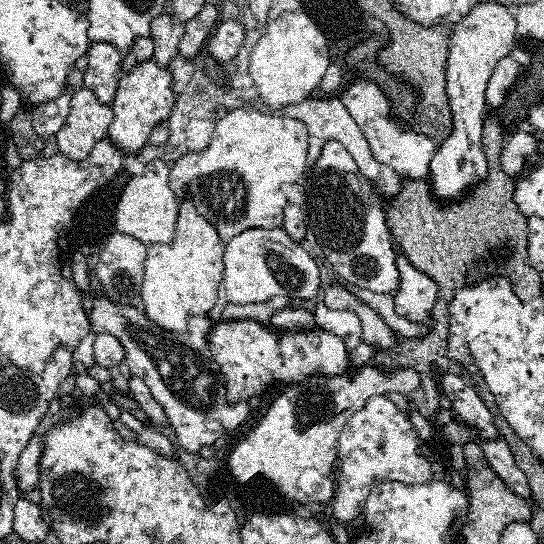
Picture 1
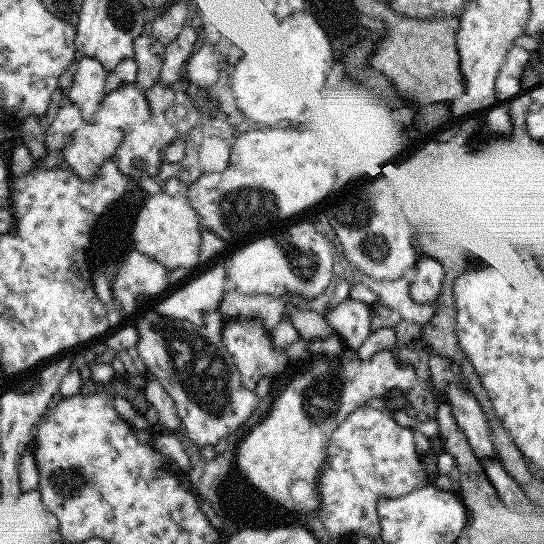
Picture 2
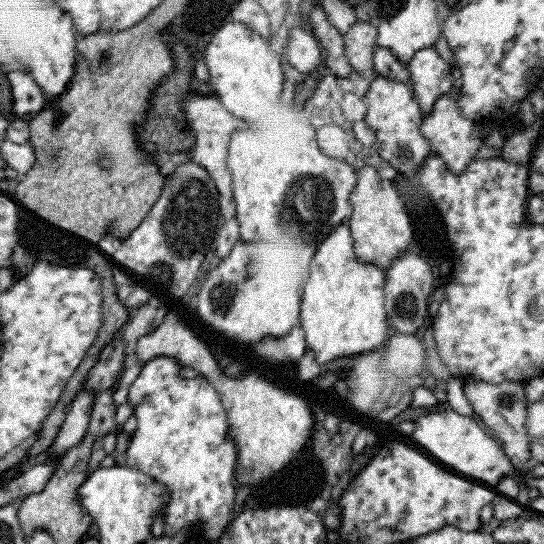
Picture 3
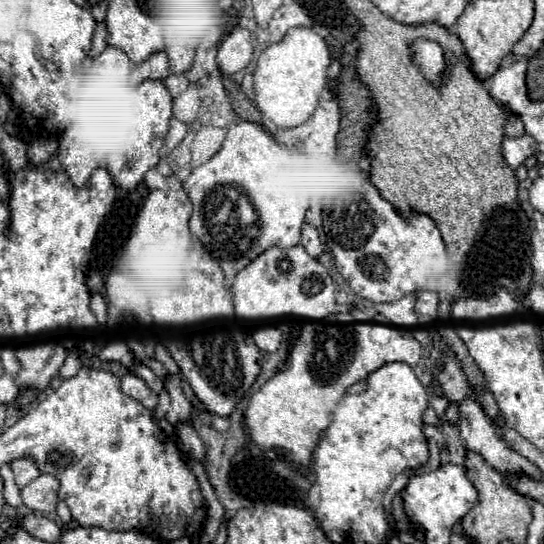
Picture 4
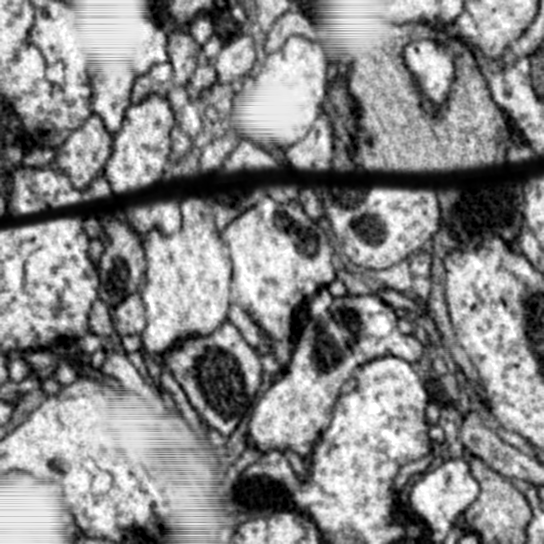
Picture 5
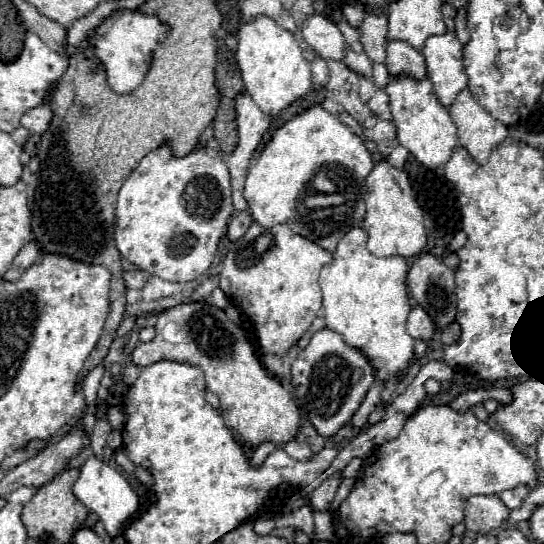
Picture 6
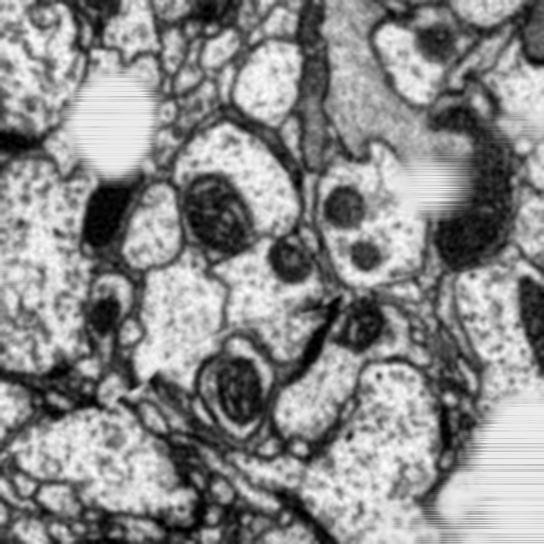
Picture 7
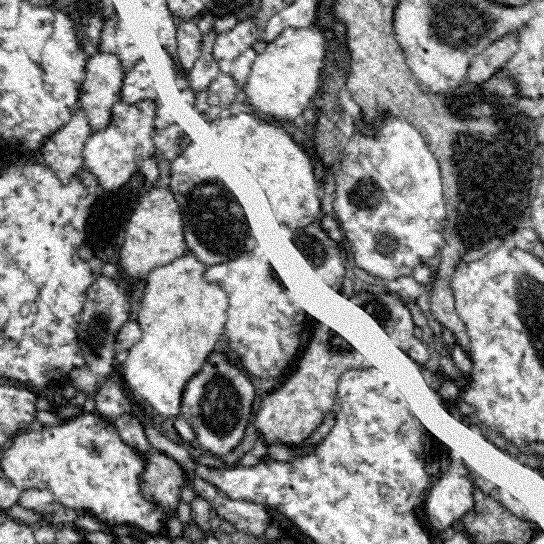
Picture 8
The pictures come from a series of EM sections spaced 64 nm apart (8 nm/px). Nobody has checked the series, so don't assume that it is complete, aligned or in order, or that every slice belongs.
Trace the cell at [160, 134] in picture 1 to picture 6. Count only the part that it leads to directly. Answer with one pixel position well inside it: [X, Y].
[378, 104]

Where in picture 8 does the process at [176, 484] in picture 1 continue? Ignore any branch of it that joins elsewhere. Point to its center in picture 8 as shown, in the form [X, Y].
[86, 465]

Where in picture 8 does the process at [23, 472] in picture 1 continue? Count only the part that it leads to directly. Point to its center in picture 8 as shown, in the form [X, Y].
[5, 494]

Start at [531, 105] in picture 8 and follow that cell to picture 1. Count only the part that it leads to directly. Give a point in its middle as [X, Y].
[513, 158]

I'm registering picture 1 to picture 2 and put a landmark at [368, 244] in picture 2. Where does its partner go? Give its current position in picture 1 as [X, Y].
[357, 263]

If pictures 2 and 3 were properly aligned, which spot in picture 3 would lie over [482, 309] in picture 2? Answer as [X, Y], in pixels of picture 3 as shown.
[70, 307]

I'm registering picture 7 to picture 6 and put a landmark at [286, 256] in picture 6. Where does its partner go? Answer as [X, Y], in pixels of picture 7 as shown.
[259, 267]

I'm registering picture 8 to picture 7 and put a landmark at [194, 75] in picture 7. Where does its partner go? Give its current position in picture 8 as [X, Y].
[208, 67]

